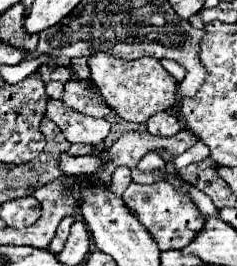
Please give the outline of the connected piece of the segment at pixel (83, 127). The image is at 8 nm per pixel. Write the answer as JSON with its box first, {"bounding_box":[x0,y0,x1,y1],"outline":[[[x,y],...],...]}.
{"bounding_box":[45,98,111,146],"outline":[[[53,98],[47,102],[45,114],[49,120],[53,120],[61,128],[63,136],[69,142],[97,146],[107,138],[109,128],[111,128],[111,124],[105,118],[91,118],[91,116],[79,114],[79,112],[63,106],[61,100],[53,100]]]}

